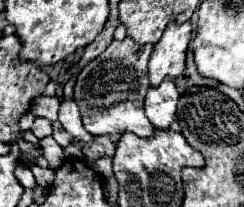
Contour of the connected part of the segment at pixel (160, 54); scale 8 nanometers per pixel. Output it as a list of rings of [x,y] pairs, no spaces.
[[[191,22],[167,24],[163,38],[153,46],[149,60],[151,86],[159,86],[165,78],[177,78],[179,74],[183,74],[191,32]]]

